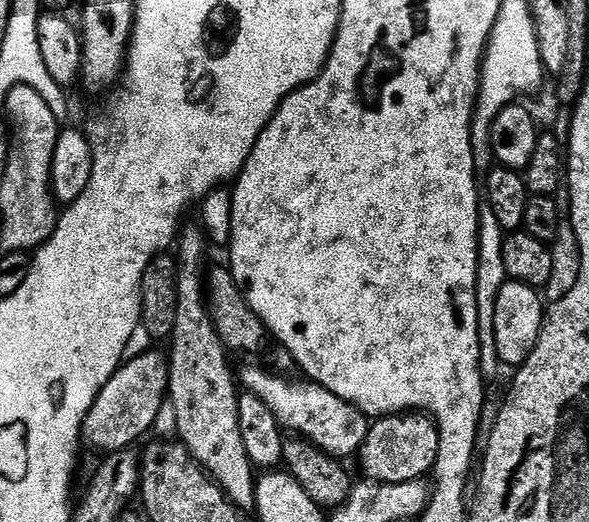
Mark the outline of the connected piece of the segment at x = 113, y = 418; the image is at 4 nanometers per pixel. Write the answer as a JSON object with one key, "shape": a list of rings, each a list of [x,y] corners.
{"shape":[[[152,350],[149,354],[140,354],[137,358],[131,358],[129,357],[121,365],[120,369],[114,372],[114,376],[110,376],[110,380],[98,392],[90,412],[84,417],[83,439],[86,444],[88,442],[96,450],[111,452],[135,447],[137,445],[135,442],[155,424],[156,417],[160,414],[160,409],[166,406],[166,399],[168,398],[167,357],[163,353],[160,355],[158,351]]]}

